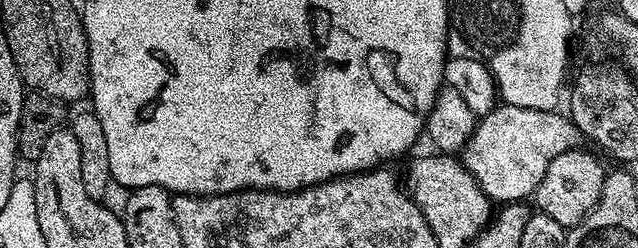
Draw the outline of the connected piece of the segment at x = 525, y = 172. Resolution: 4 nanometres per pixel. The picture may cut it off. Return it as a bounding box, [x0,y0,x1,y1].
[461,105,581,204]

